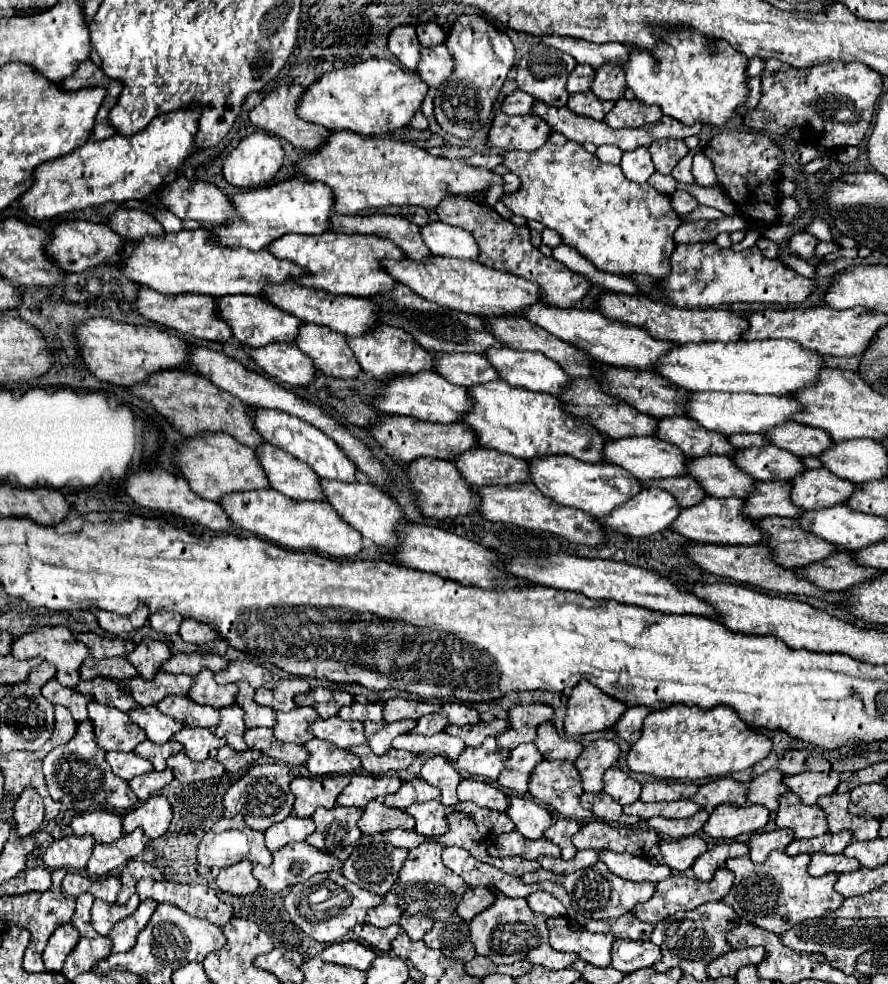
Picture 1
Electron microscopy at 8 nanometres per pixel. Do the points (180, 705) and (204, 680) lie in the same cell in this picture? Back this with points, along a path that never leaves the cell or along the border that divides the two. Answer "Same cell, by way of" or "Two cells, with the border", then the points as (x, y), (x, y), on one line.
Two cells, with the border (187, 695), (187, 697), (190, 697), (194, 702), (206, 706), (211, 706), (212, 708), (217, 708), (219, 711)

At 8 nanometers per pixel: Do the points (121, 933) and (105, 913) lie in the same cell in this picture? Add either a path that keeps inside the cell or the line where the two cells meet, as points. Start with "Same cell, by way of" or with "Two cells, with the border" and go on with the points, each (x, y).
Two cells, with the border (109, 935), (114, 924), (133, 914), (141, 901)

